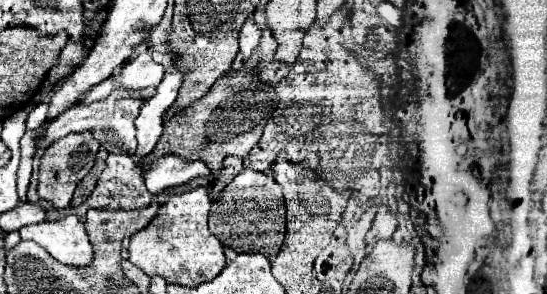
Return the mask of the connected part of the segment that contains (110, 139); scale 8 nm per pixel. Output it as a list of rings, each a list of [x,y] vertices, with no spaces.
[[[113,90],[105,100],[93,102],[91,106],[73,106],[65,110],[59,118],[53,118],[47,122],[43,128],[35,130],[33,140],[41,142],[43,146],[49,146],[51,142],[67,136],[69,132],[81,132],[81,130],[91,130],[93,136],[99,140],[101,148],[107,152],[121,152],[121,154],[135,154],[137,140],[135,140],[135,124],[133,118],[137,116],[141,108],[141,98],[135,96],[137,90]]]

